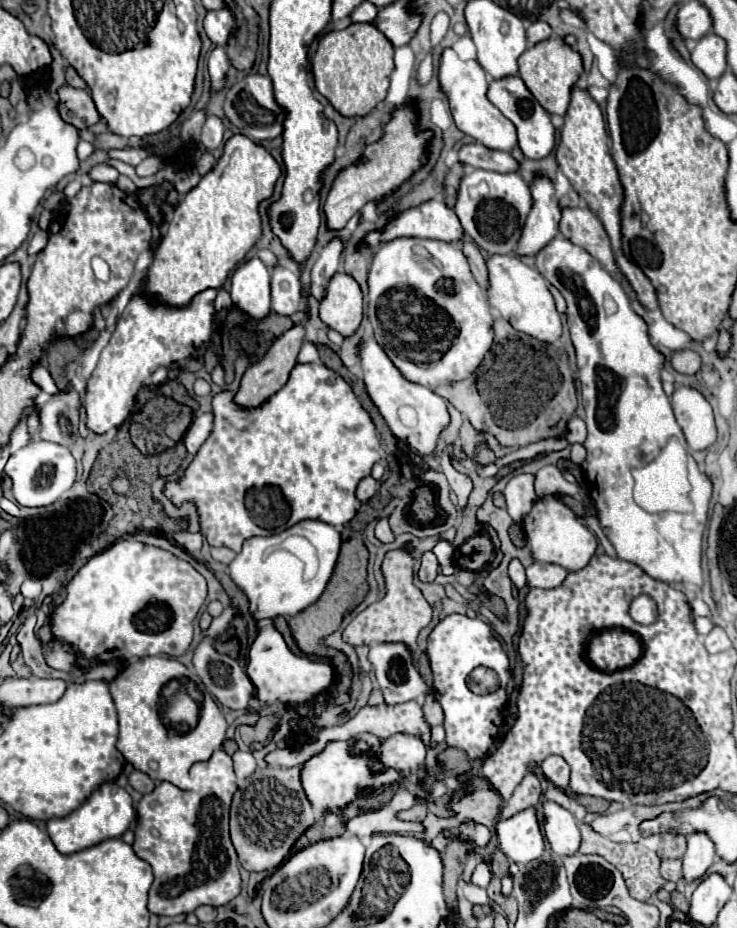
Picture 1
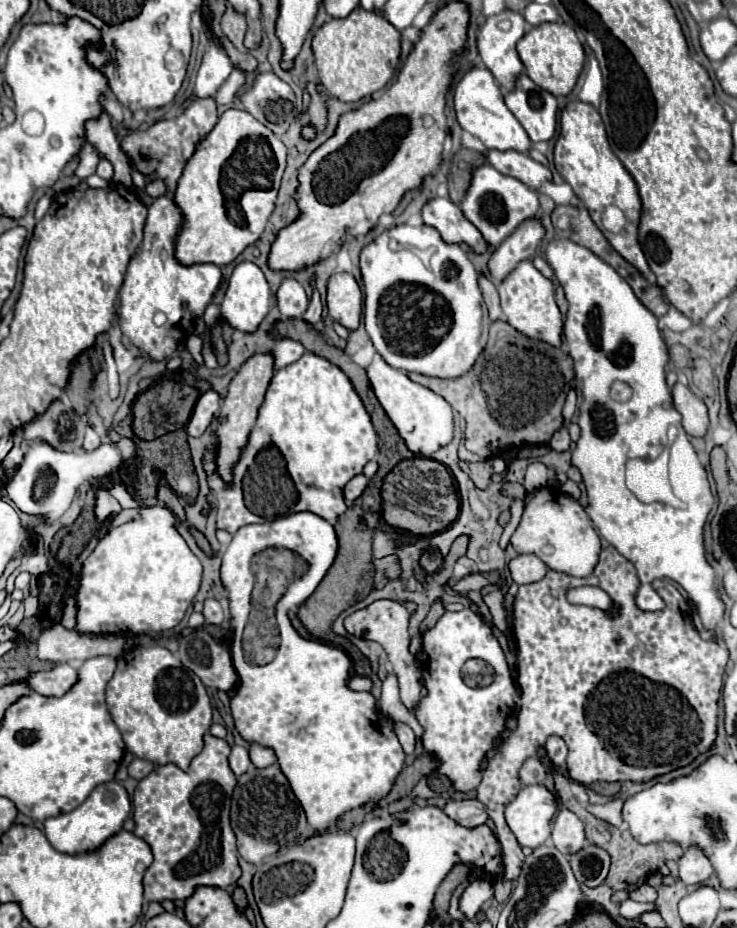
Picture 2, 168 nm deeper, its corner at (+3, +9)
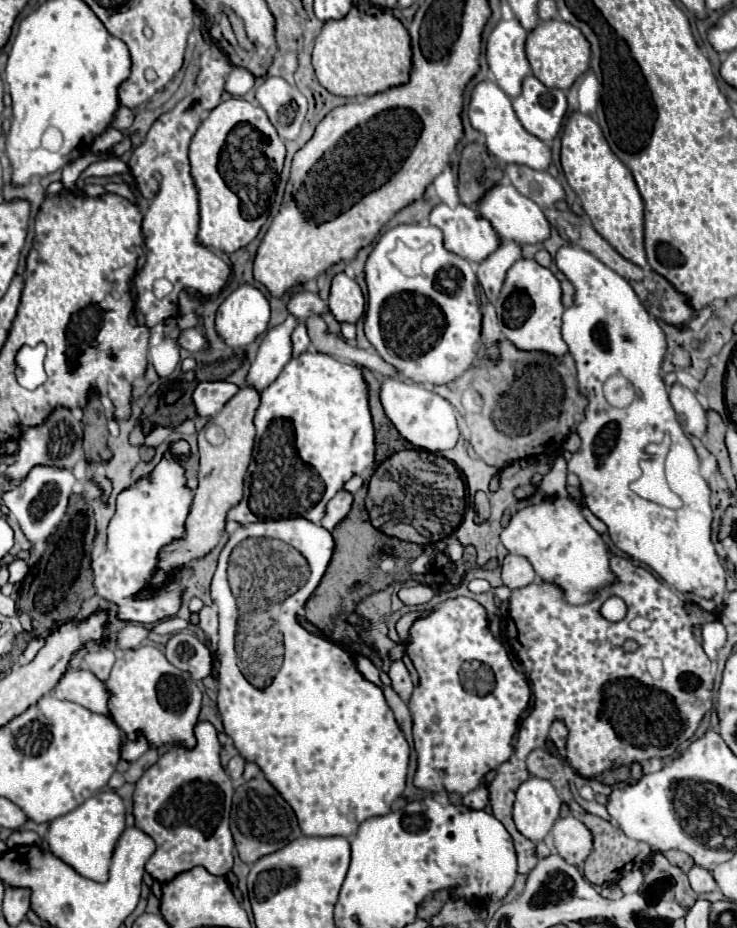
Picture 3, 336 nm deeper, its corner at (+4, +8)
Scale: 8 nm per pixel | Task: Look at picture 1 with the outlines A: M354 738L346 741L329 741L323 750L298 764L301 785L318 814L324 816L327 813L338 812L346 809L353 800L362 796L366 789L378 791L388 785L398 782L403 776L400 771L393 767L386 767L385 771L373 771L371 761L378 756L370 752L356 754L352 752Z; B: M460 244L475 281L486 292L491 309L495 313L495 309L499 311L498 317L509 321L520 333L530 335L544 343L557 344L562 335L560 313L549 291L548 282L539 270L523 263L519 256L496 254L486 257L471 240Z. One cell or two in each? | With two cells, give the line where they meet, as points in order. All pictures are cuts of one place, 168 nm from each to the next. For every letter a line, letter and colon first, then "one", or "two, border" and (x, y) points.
A: one
B: two, border (486, 257), (485, 264), (488, 271), (487, 291)

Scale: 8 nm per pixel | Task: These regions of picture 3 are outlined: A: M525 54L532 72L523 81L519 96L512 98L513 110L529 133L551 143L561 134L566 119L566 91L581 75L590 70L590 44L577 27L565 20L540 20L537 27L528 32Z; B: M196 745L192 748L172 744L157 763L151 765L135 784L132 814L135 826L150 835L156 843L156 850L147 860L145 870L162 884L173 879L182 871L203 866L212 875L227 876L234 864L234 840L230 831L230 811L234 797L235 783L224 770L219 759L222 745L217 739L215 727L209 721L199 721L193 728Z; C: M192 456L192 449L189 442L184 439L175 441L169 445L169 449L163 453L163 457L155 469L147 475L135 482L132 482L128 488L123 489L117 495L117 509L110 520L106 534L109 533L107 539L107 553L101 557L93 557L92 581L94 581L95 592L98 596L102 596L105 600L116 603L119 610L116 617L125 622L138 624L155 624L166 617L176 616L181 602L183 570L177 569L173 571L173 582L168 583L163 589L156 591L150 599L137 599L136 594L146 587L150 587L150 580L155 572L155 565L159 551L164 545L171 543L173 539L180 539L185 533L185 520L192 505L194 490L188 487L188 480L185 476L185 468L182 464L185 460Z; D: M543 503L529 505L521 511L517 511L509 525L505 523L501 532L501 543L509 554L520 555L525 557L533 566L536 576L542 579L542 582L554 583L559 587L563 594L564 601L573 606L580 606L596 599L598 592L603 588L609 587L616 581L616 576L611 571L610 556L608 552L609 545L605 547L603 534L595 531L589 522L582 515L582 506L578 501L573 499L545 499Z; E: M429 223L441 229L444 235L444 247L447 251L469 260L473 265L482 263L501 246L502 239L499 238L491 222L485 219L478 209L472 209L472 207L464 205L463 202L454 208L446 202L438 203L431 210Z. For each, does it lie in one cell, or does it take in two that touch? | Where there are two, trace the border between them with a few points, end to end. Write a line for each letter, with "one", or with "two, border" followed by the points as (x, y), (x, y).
A: two, border (531, 74), (534, 74), (546, 86), (561, 88), (565, 91)
B: one
C: one
D: one
E: one

